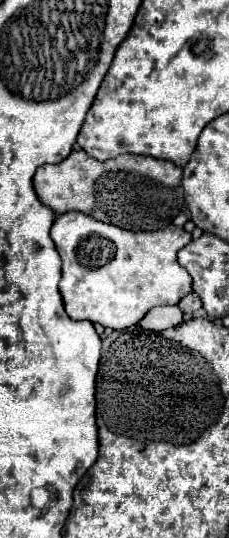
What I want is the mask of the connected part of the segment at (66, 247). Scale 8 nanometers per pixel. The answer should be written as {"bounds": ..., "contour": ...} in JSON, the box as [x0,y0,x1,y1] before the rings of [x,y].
{"bounds":[50,212,192,330],"contour":[[[66,212],[54,220],[50,236],[62,258],[60,294],[66,314],[72,320],[90,320],[114,330],[122,330],[138,324],[150,308],[162,304],[178,304],[186,294],[192,292],[190,274],[176,262],[176,252],[186,246],[192,236],[174,224],[154,232],[130,232],[112,224],[98,222],[92,216],[84,216],[82,212]]]}

